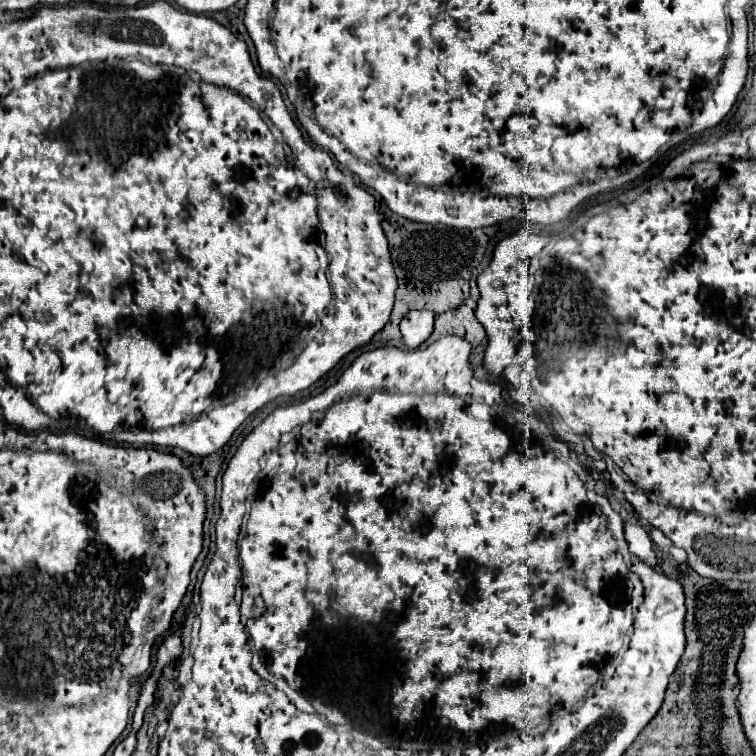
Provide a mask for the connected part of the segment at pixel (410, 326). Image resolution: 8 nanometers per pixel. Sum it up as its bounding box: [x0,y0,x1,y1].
[400,310,434,348]

